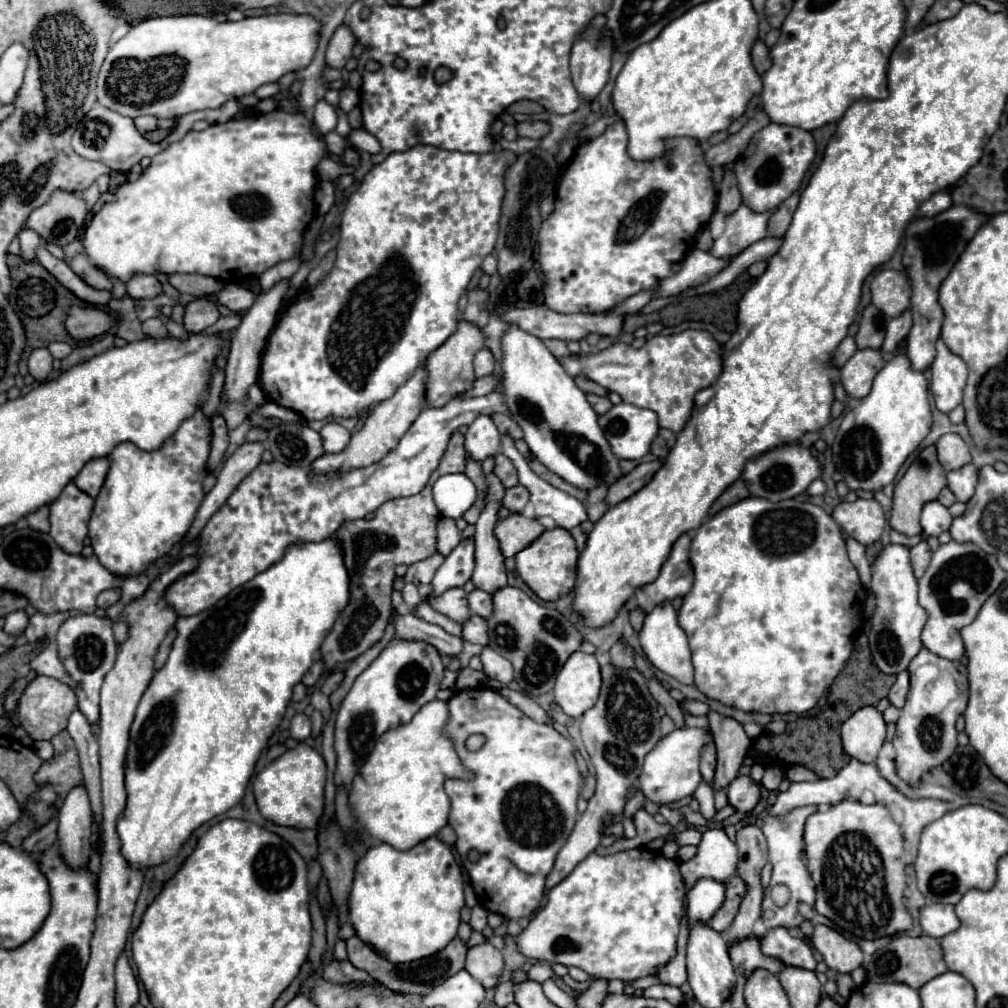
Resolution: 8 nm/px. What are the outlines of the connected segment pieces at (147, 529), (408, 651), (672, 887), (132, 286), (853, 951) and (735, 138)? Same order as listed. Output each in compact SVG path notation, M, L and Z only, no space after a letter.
M201 409L187 419L171 439L157 451L141 451L133 443L121 443L109 455L111 469L101 493L95 499L95 509L89 521L89 539L99 563L115 575L135 577L145 573L159 557L167 555L189 531L195 513L205 497L203 481L207 477L207 455L211 443L211 423L203 417Z
M393 639L379 653L379 657L355 679L353 687L345 695L337 719L335 719L335 785L343 785L349 793L353 779L359 775L359 767L369 757L369 751L377 739L399 725L411 721L411 717L429 701L435 699L443 681L441 655L433 645L421 641Z
M631 849L631 851L621 851L621 853L613 853L607 857L599 857L595 853L591 853L587 859L583 859L573 873L563 879L559 885L555 885L549 893L547 893L547 903L543 905L543 909L539 909L535 913L535 917L531 919L531 923L527 925L527 929L517 937L517 949L531 959L537 961L547 961L547 963L561 963L565 967L579 967L583 971L587 971L591 977L597 979L621 979L621 981L633 981L639 977L647 977L657 973L659 967L667 965L675 955L677 955L677 935L679 935L679 927L681 927L681 915L683 915L683 897L685 897L685 883L683 877L679 873L679 863L673 859L665 859L661 853L649 851L649 849Z
M137 273L125 285L127 285L127 293L133 299L151 299L151 297L155 297L155 295L161 293L161 283L157 281L155 275Z
M815 925L811 941L813 947L823 955L825 965L837 973L851 973L863 963L861 949L825 925Z
M759 109L757 115L753 119L749 119L739 133L731 135L725 143L719 143L719 145L713 145L713 147L705 149L705 161L707 161L707 165L709 167L717 167L717 165L727 165L727 163L735 161L743 153L743 149L747 147L749 139L757 131L761 131L761 127L765 127L767 123L769 123L769 117Z

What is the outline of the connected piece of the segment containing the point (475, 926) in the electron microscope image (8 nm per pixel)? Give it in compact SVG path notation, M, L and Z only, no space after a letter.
M475 905L471 909L471 921L469 921L469 925L471 925L473 931L479 931L479 933L487 927L487 911L481 905Z

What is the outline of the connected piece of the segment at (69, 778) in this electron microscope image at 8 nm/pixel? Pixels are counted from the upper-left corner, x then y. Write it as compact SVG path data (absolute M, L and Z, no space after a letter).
M61 731L57 737L53 737L51 745L55 749L55 755L39 767L39 771L35 773L35 783L51 785L59 793L59 799L55 801L55 809L59 811L67 793L83 783L83 773L75 743L67 731Z

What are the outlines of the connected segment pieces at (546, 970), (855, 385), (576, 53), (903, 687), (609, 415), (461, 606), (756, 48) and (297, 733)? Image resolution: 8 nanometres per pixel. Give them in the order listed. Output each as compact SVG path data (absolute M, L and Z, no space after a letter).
M533 965L529 969L529 973L527 973L527 979L537 981L537 983L543 983L543 981L547 981L551 977L553 977L553 971L551 971L549 965Z
M859 349L841 369L841 383L849 397L863 399L871 391L871 383L879 371L885 365L885 359L881 351L875 349Z
M597 15L587 31L575 41L571 51L571 77L579 99L591 103L609 79L613 45L611 39L601 39L605 17Z
M903 671L903 673L899 673L899 675L897 675L897 681L893 683L893 687L891 687L889 695L887 695L889 703L891 703L893 707L901 709L901 707L905 705L907 689L909 689L909 673L907 673L907 671Z
M631 403L613 405L599 417L599 425L611 451L619 459L641 459L649 453L649 445L659 431L657 413Z
M461 587L449 589L449 591L445 591L445 593L439 595L439 597L429 597L427 603L429 603L435 611L447 615L449 619L453 619L453 621L457 621L457 623L461 623L461 625L471 617L469 603L467 603L467 593L465 593Z
M757 39L755 41L755 45L753 45L753 49L751 49L751 57L753 57L753 65L755 65L755 71L759 73L759 75L763 75L767 69L769 69L769 49L767 49L767 45L761 41L761 39Z
M303 713L295 715L293 721L291 721L291 729L289 731L291 731L291 737L295 741L303 743L311 735L311 719L307 715L303 715Z

